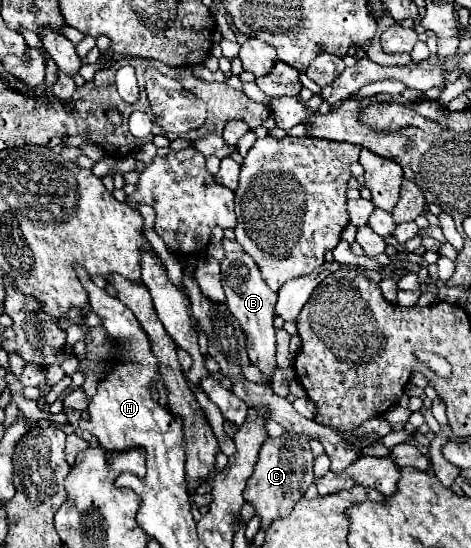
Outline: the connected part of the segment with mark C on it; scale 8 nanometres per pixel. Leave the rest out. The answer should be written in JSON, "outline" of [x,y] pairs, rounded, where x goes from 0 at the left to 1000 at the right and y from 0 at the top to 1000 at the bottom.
{"outline":[[[603,788],[590,799],[569,796],[548,825],[548,843],[518,891],[518,912],[544,923],[544,938],[556,945],[556,960],[569,964],[582,945],[611,942],[611,931],[641,909],[637,901],[667,880],[667,832],[658,821],[658,799],[624,788]]]}

